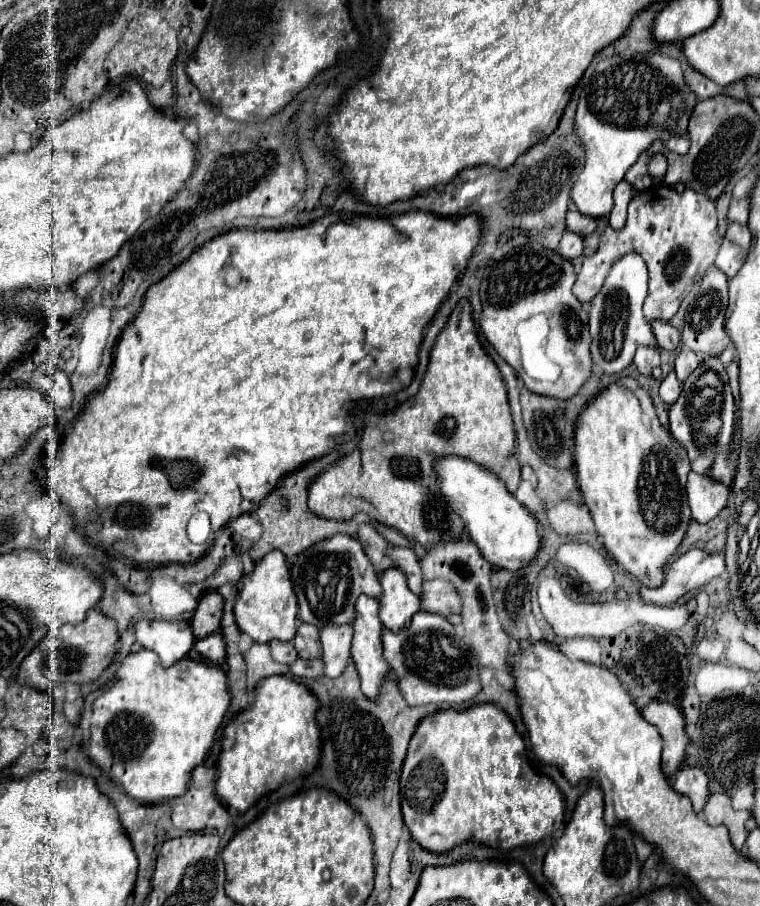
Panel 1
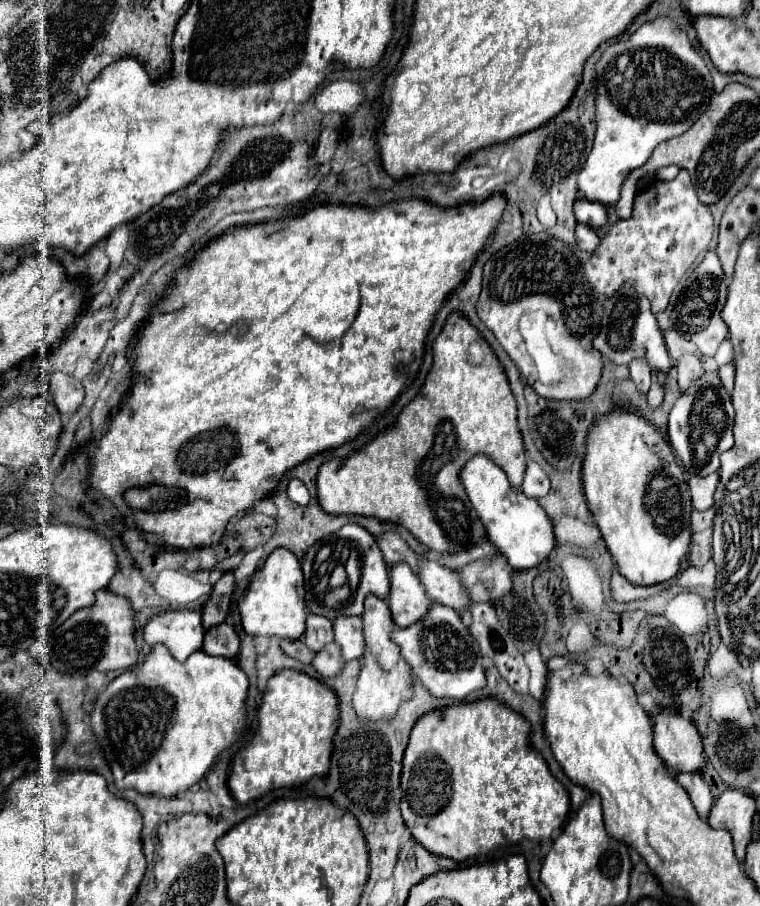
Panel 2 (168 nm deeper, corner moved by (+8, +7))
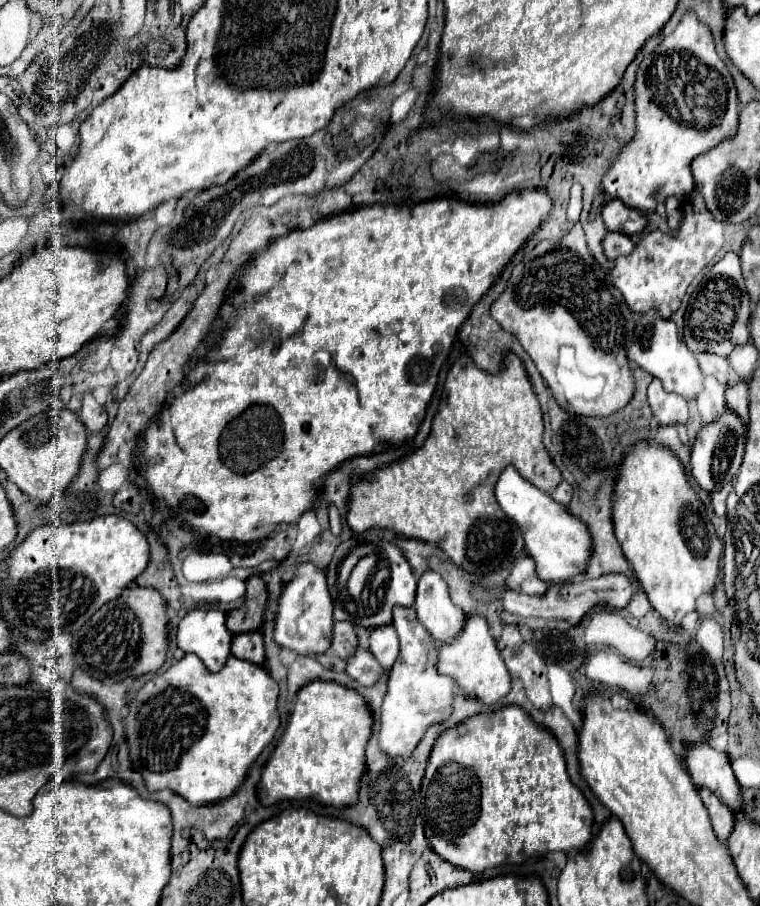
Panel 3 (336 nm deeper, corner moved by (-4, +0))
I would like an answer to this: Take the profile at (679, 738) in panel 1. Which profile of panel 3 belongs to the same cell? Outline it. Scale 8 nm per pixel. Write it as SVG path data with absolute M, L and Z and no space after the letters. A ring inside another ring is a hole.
M692 745L688 747L686 765L698 789L714 791L714 795L732 811L742 807L742 791L726 753L720 753L710 745Z

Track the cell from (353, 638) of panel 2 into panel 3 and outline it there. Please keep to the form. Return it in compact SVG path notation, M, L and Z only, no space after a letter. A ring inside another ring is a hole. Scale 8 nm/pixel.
M392 625L376 627L370 635L370 651L380 661L380 665L384 665L384 669L390 669L400 655L400 641L396 629Z

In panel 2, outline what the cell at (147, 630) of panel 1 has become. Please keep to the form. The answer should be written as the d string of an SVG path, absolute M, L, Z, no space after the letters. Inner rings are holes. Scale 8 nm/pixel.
M176 610L152 616L144 626L144 640L154 644L164 644L172 658L184 662L192 652L200 650L204 638L204 628L200 626L200 612L196 610Z

